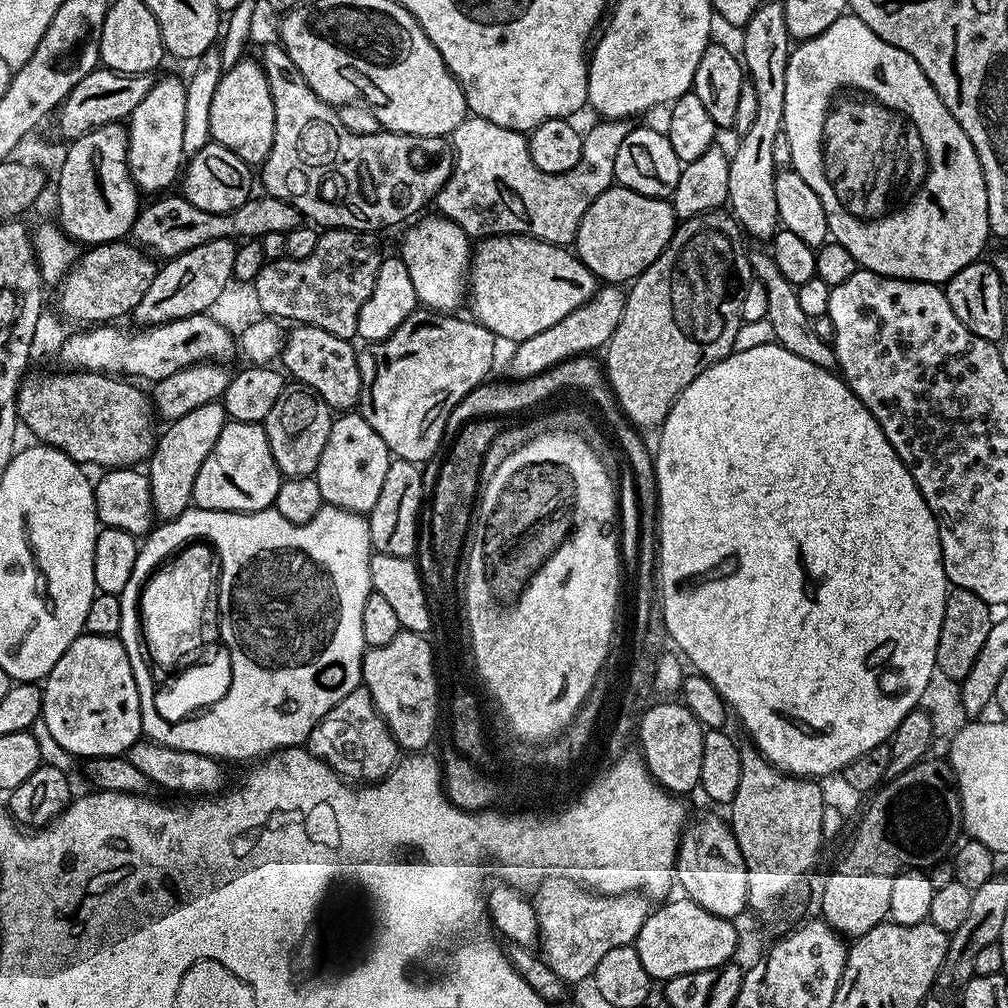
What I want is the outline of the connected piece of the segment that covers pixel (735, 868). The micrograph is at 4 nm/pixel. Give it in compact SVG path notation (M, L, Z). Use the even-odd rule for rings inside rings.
M700 816L693 824L685 827L680 837L680 851L676 854L674 880L684 887L683 895L693 900L702 910L718 914L718 918L735 921L736 916L748 908L748 887L746 886L746 862L731 827L716 816Z

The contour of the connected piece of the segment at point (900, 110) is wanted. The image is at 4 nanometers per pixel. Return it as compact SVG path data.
M843 14L816 37L799 41L789 51L782 131L786 134L786 142L790 142L791 171L802 174L804 181L810 185L810 190L818 194L822 202L822 210L826 210L826 222L831 239L846 246L846 250L854 254L857 265L861 269L876 272L879 276L891 276L897 280L919 280L925 284L940 286L954 274L958 274L958 270L981 259L980 251L983 250L984 243L990 240L990 229L986 182L982 174L982 166L978 162L978 154L970 138L966 138L966 130L958 126L954 114L950 114L942 98L938 98L938 90L934 90L930 78L922 74L922 66L918 66L918 62L914 62L910 54L897 52L894 46L880 41L867 28L866 22Z

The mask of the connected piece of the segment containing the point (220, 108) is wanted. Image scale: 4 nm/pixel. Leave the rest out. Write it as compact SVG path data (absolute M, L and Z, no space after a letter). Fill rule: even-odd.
M255 59L235 61L224 72L210 105L209 134L217 144L234 150L249 166L263 165L274 142L274 98L266 82L266 74Z

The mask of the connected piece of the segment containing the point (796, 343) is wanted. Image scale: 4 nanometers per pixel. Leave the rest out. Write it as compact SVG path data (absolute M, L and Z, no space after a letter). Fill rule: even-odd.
M749 251L748 261L752 267L753 277L762 281L766 290L764 319L768 320L774 329L775 343L790 350L790 354L798 354L798 358L806 358L806 362L814 362L814 366L822 366L829 370L835 369L836 349L829 341L818 338L818 334L814 334L813 317L808 316L806 310L802 310L802 302L798 302L798 294L796 293L797 285L786 282L786 278L782 278L782 270L778 270L771 251Z

